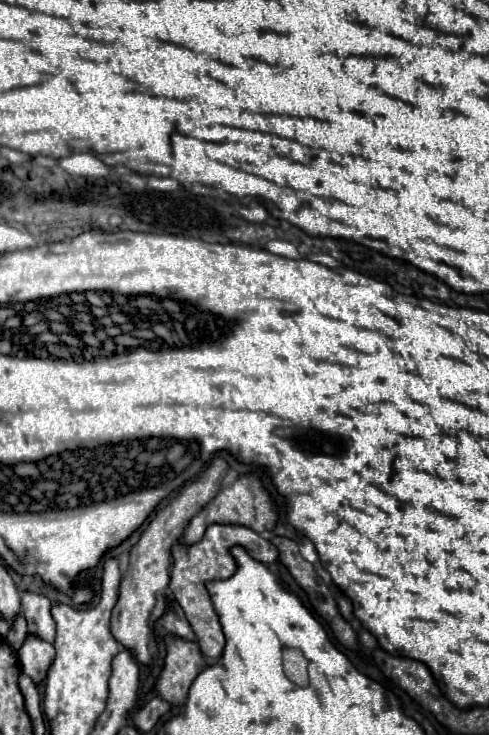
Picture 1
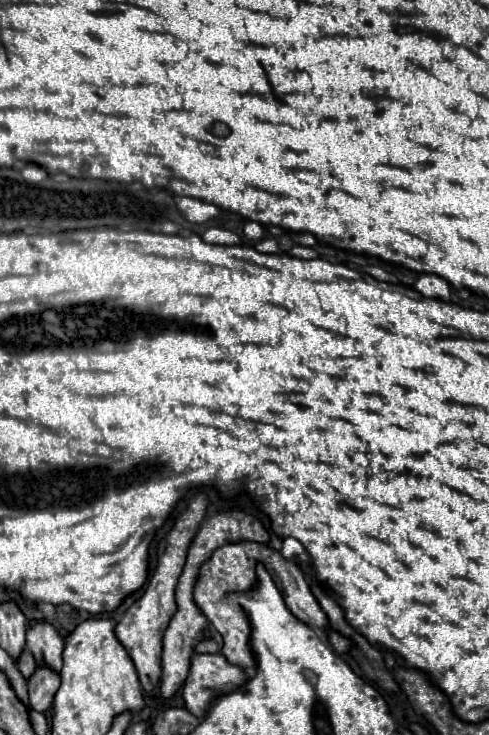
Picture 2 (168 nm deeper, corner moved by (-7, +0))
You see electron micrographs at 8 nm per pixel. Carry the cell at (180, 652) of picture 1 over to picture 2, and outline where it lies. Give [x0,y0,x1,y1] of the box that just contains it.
[183,653,245,719]

